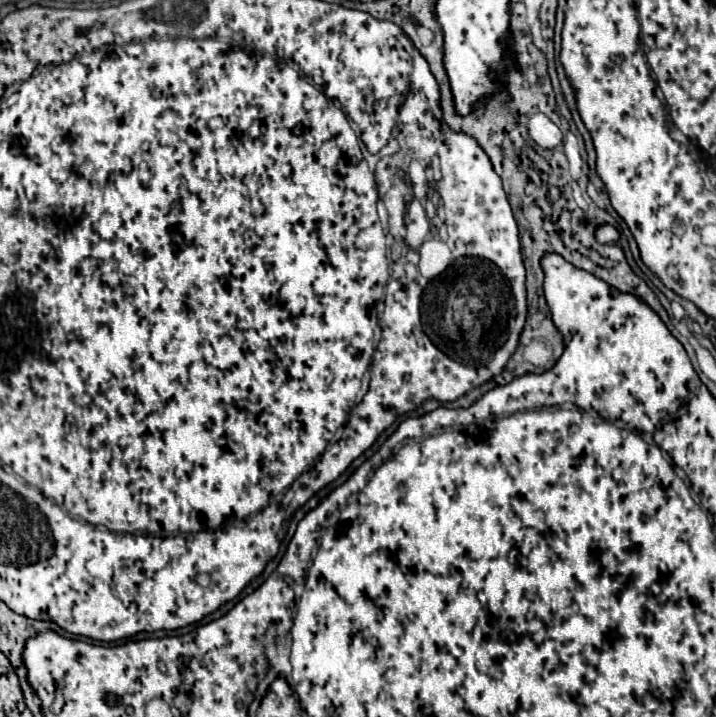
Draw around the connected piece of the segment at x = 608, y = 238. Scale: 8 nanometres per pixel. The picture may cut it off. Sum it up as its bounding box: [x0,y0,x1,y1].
[595,224,619,244]

